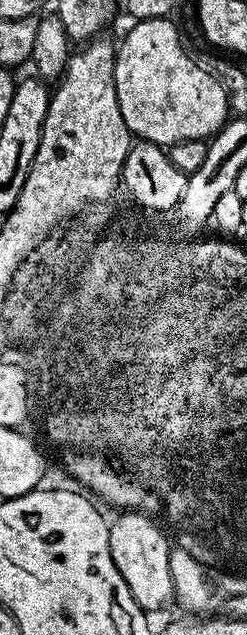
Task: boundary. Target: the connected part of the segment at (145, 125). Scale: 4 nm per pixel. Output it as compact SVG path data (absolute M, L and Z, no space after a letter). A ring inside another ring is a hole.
M174 19L165 20L140 20L132 23L131 29L127 32L127 37L123 41L118 41L115 53L115 85L117 86L117 102L121 106L121 118L125 118L125 126L131 131L132 137L139 140L148 140L154 144L170 146L173 142L182 140L207 140L215 135L229 119L229 105L227 103L227 89L224 81L219 80L211 72L206 72L189 53L183 49L183 40L179 37L179 32L175 29Z

